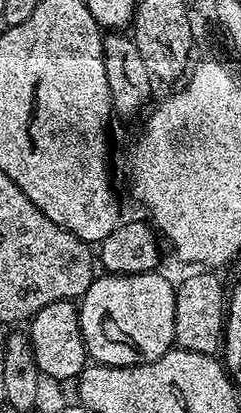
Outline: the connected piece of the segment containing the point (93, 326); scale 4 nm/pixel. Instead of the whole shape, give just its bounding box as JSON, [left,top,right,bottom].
[80,271,175,366]

